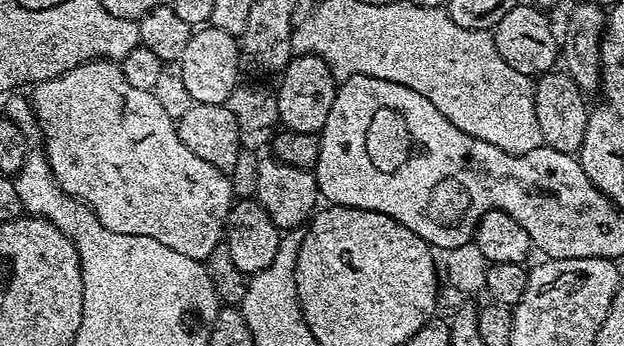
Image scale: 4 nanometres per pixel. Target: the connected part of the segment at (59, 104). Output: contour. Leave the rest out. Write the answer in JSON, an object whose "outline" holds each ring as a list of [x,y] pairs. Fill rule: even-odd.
{"outline":[[[91,60],[82,66],[74,66],[74,70],[62,74],[58,78],[50,78],[46,82],[35,85],[31,92],[32,115],[35,123],[37,125],[40,123],[40,132],[44,135],[42,155],[46,157],[49,166],[52,167],[54,178],[64,187],[65,192],[69,192],[76,199],[87,204],[93,214],[100,219],[102,226],[106,226],[120,236],[134,234],[135,236],[157,238],[162,245],[176,249],[186,257],[194,257],[199,260],[206,260],[217,245],[223,241],[227,231],[228,212],[231,210],[234,200],[231,179],[225,173],[219,172],[210,162],[198,158],[198,154],[194,154],[194,150],[190,150],[190,146],[186,146],[182,142],[182,138],[178,138],[176,120],[162,110],[162,105],[158,102],[154,92],[138,90],[138,86],[130,86],[130,82],[126,82],[124,77],[124,69],[119,63],[111,60]]]}

